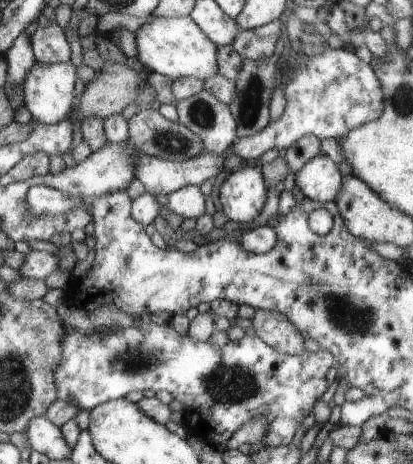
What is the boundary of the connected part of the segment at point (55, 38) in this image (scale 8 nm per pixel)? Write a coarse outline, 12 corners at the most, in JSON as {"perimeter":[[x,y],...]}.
{"perimeter":[[54,23],[31,36],[42,64],[70,62],[70,44]]}

